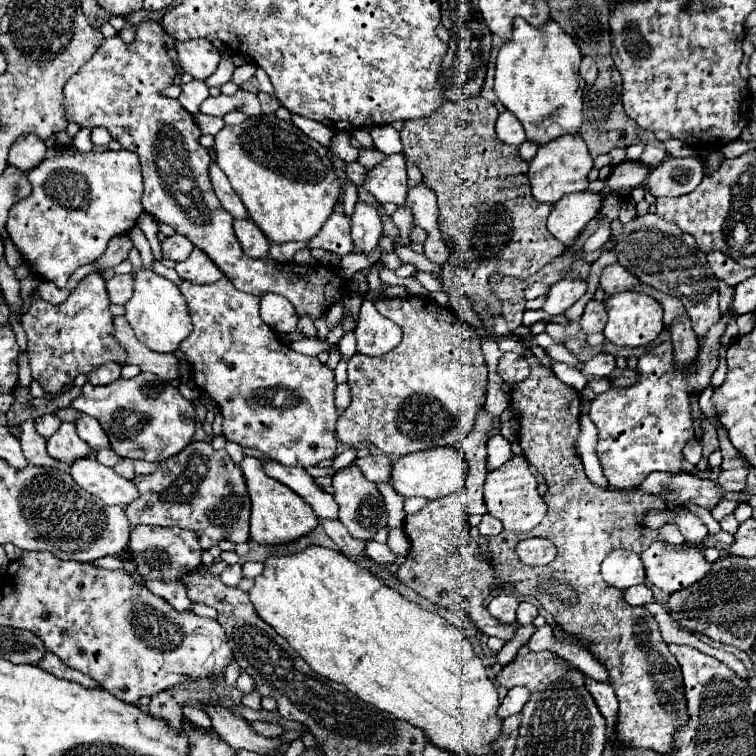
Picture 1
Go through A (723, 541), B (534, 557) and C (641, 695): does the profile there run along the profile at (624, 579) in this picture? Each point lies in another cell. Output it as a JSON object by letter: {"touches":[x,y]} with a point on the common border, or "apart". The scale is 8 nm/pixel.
{"A":"apart","B":"apart","C":{"touches":[601,563]}}

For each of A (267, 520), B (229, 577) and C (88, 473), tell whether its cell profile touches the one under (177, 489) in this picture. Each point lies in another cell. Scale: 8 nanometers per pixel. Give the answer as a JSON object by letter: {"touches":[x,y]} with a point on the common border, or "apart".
{"A":{"touches":[249,499]},"B":"apart","C":{"touches":[138,493]}}

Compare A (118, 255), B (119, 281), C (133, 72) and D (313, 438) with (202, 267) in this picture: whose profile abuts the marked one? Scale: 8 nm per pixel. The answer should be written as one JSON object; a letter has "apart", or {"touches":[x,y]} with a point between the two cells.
{"A":"apart","B":"apart","C":{"touches":[211,260]},"D":{"touches":[202,283]}}

